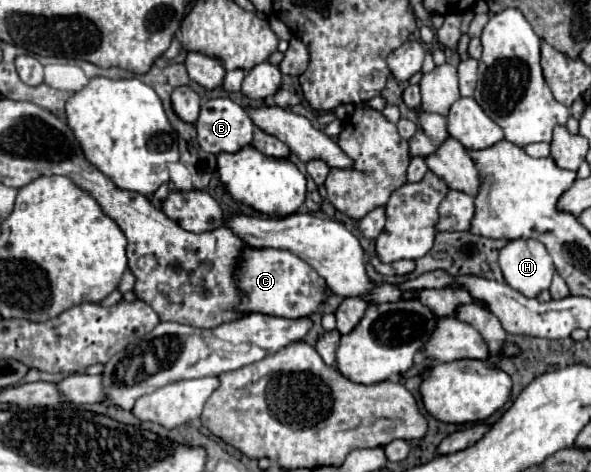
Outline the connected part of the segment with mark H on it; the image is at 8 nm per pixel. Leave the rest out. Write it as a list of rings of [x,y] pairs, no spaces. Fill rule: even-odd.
[[[535,239],[509,241],[499,251],[499,263],[507,285],[525,297],[537,297],[539,291],[549,289],[555,273],[551,255],[545,245]]]

